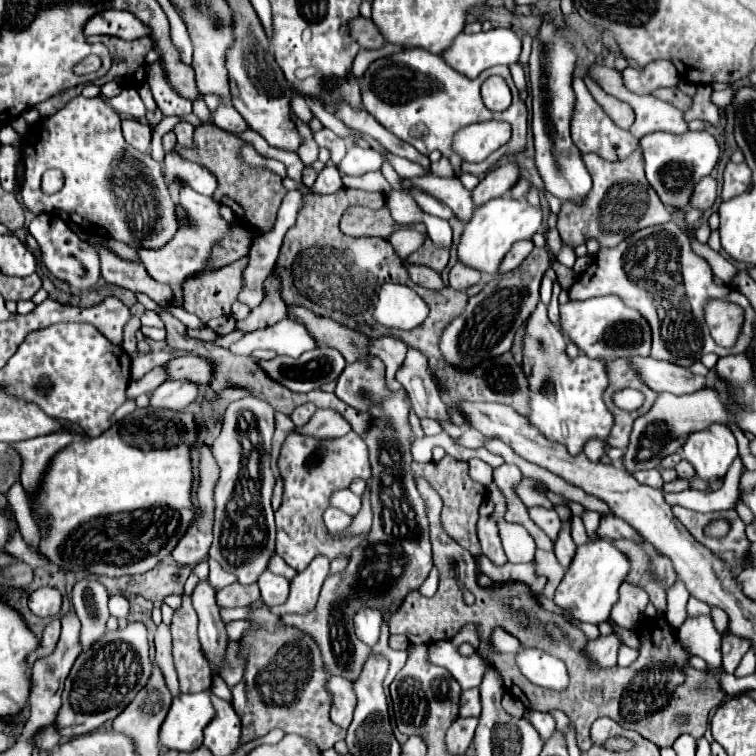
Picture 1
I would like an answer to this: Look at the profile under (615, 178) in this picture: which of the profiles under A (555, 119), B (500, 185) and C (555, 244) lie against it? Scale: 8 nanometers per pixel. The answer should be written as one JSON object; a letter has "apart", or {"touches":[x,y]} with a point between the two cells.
{"A":{"touches":[591,181]},"B":"apart","C":{"touches":[559,235]}}

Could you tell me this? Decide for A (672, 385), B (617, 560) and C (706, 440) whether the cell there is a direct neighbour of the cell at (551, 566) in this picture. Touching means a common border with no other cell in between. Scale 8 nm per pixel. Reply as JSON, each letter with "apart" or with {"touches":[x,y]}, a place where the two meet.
{"A":"apart","B":{"touches":[558,585]},"C":"apart"}

